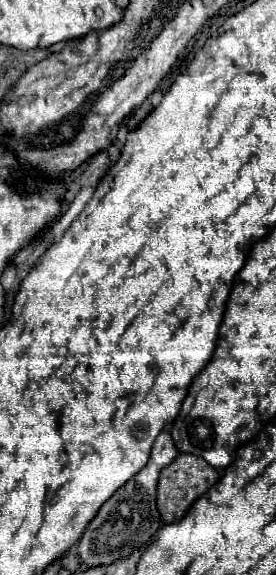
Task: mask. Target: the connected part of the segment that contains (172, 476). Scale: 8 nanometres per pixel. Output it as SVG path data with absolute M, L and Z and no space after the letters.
M178 454L176 460L172 464L168 464L158 478L158 512L162 516L162 520L166 524L170 522L178 522L188 508L194 504L196 498L200 498L208 488L212 488L212 484L216 484L216 480L220 478L220 472L214 470L204 458L194 456L194 454Z

